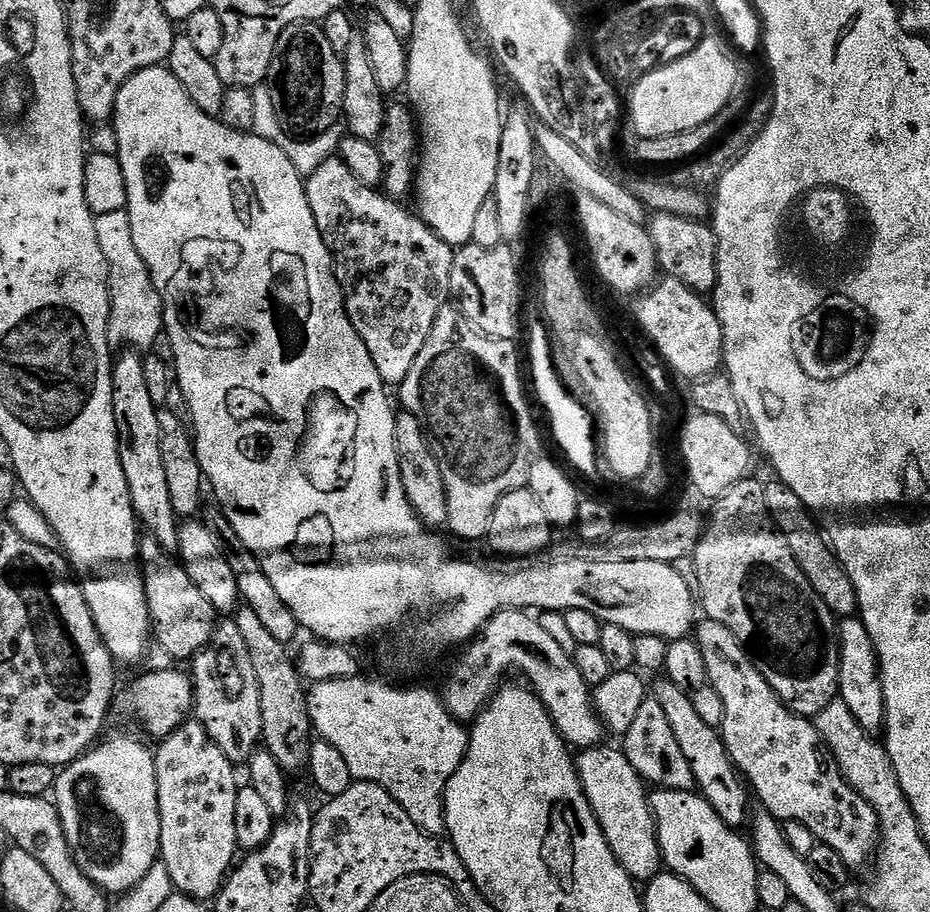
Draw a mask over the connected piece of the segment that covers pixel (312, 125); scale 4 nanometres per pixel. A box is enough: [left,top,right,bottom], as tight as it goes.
[267,22,344,138]

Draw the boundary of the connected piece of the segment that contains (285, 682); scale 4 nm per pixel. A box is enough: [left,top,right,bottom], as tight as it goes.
[234,606,314,773]

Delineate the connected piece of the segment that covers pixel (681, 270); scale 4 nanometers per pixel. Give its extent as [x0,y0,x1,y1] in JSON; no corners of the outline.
[647,212,718,294]

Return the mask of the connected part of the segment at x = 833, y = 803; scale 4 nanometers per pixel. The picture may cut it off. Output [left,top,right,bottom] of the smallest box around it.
[694,619,880,870]

